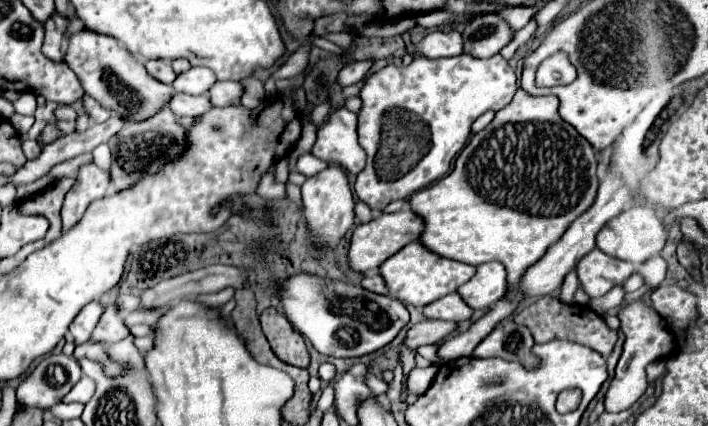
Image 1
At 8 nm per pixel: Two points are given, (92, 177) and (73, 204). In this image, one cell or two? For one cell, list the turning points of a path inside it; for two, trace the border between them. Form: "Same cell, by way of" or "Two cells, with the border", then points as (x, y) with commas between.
Same cell, by way of (80, 191)

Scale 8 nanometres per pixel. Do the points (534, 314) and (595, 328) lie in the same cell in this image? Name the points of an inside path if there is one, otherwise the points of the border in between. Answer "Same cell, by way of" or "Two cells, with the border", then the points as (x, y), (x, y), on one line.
Same cell, by way of (563, 330)

